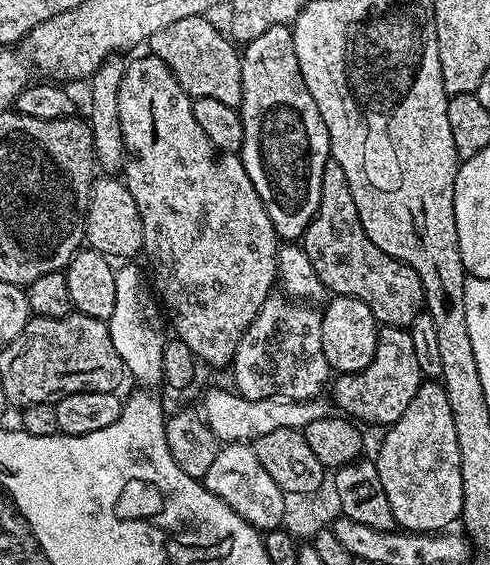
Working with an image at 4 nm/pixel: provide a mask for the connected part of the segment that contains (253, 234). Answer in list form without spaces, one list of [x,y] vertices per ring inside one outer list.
[[[144,53],[140,59],[133,61],[131,59],[126,64],[124,79],[121,81],[120,87],[121,131],[124,134],[127,154],[125,182],[129,193],[133,193],[133,201],[137,201],[137,209],[143,218],[143,251],[146,254],[151,254],[151,259],[155,262],[155,271],[159,274],[160,285],[163,286],[161,303],[169,319],[169,314],[171,314],[171,319],[175,322],[174,334],[181,341],[185,341],[185,345],[189,345],[189,349],[193,349],[198,362],[208,363],[212,369],[219,369],[219,367],[227,369],[232,366],[242,335],[249,329],[264,301],[272,294],[273,288],[276,286],[281,240],[275,234],[273,221],[269,221],[269,213],[265,209],[261,197],[257,197],[257,189],[253,189],[253,181],[249,181],[249,173],[245,173],[242,158],[229,151],[218,151],[209,141],[209,137],[205,137],[205,133],[201,133],[201,125],[197,125],[196,119],[193,118],[191,101],[192,96],[188,95],[187,90],[175,80],[175,74],[167,68],[165,61],[161,61],[156,55]]]

